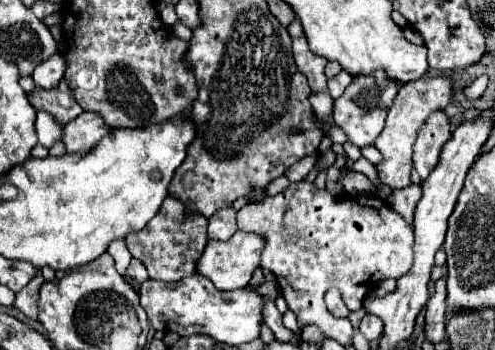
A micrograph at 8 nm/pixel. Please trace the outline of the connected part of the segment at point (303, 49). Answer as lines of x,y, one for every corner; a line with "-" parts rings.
294,19
294,23
288,25
288,31
292,35
292,51
294,51
294,61
296,61
298,69
306,75
314,93
326,93
328,79
324,75
324,67
328,61
324,61
324,57
310,51
308,41
304,37
304,29
298,19

